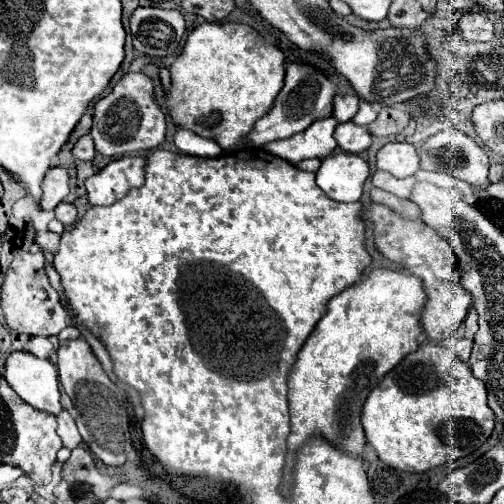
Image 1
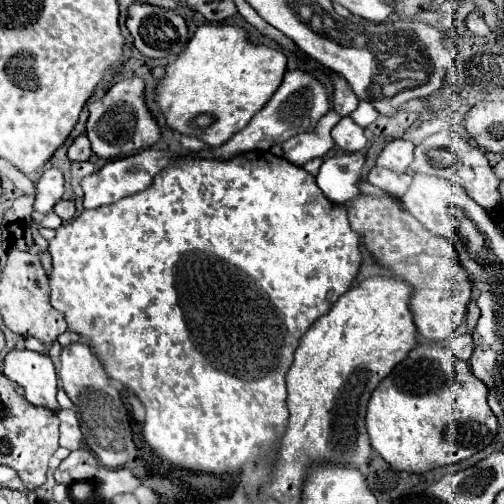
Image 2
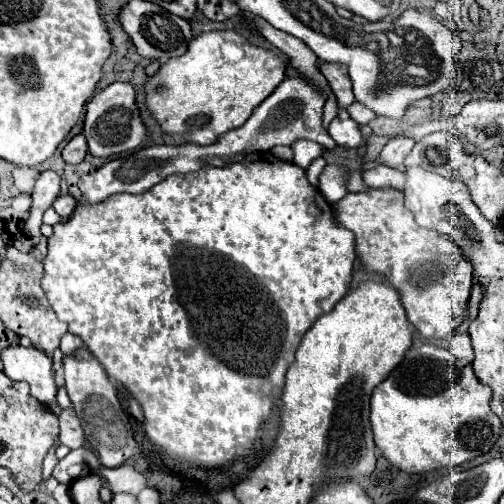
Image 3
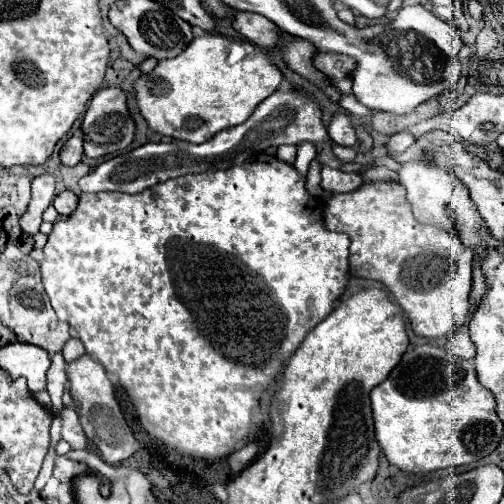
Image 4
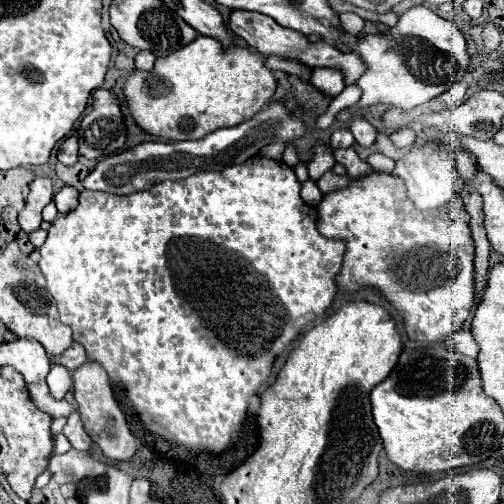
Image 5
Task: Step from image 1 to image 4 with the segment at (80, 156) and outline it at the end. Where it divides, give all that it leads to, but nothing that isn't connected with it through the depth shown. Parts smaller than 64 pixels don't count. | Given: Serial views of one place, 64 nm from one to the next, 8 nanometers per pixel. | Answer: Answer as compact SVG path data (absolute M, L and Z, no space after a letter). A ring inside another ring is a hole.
M76 132L76 134L72 134L72 136L66 140L64 148L60 150L60 162L62 162L64 166L76 166L76 164L80 162L82 154L84 154L84 150L82 150L82 134Z

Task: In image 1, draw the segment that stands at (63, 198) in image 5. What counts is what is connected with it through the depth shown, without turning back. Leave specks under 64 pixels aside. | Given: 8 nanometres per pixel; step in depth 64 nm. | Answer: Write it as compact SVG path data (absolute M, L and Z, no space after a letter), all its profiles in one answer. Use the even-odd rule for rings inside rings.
M60 202L54 212L56 212L56 218L58 218L64 226L72 226L74 220L76 220L76 208L74 208L74 204Z

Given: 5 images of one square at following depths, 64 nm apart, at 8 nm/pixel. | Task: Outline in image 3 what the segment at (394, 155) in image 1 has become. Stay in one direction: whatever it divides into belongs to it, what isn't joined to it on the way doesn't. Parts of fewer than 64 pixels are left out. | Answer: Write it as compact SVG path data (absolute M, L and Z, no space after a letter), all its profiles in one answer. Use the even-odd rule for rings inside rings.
M408 136L390 138L388 144L384 146L380 158L378 158L378 164L386 164L386 166L396 168L398 164L404 162L404 158L406 158L406 154L412 150L412 146L414 146L414 140L408 138Z

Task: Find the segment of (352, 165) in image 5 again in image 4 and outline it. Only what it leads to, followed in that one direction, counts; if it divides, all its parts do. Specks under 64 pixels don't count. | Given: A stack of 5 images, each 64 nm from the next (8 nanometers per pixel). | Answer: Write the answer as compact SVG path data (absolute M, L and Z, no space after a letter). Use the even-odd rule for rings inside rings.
M332 143L334 154L343 162L351 163L356 157L356 152L353 148L342 147L340 145Z

